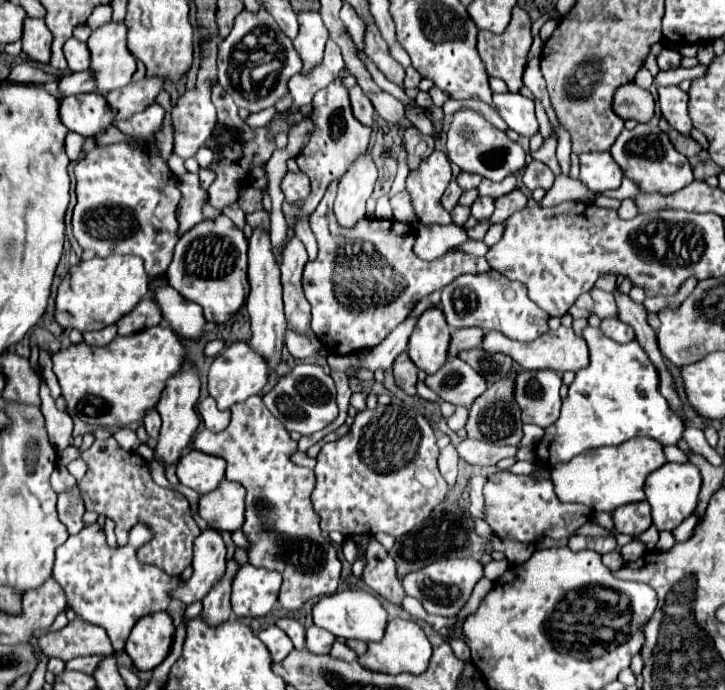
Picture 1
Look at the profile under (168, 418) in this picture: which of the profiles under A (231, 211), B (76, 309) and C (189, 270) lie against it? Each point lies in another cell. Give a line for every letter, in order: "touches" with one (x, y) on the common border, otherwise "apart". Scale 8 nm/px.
A: apart
B: apart
C: apart

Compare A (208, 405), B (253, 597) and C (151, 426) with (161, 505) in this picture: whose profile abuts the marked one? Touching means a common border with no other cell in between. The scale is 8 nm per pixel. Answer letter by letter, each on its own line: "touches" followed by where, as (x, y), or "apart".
A: apart
B: apart
C: apart

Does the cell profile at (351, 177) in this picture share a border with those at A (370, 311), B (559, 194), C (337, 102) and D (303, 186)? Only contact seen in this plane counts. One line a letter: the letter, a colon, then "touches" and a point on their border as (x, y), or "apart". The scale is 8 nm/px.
A: touches (333, 211)
B: apart
C: touches (351, 163)
D: apart

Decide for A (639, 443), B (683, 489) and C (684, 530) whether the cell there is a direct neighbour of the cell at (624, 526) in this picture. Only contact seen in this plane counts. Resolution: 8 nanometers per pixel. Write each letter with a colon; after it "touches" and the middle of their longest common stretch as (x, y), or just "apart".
A: touches (628, 503)
B: touches (650, 510)
C: apart

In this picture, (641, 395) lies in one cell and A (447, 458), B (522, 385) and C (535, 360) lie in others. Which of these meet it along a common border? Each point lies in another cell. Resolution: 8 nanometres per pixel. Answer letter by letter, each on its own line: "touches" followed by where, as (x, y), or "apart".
A: apart
B: touches (557, 417)
C: touches (588, 354)

